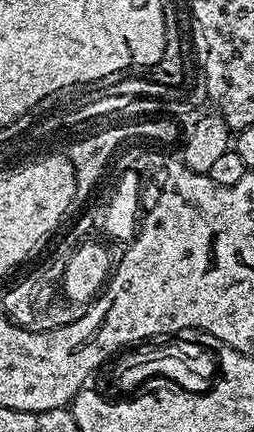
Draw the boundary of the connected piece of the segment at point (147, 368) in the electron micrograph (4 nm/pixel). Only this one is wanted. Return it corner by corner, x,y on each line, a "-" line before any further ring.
202,336
194,338
194,340
184,338
176,337
171,340
172,343
156,347
140,347
137,348
140,349
138,351
130,349
119,354
113,362
115,365
110,373
113,387
122,392
119,394
128,395
145,386
148,383
146,381
159,379
167,381
169,384
178,385
189,393
206,393
217,378
215,350
210,346
210,342
205,342

